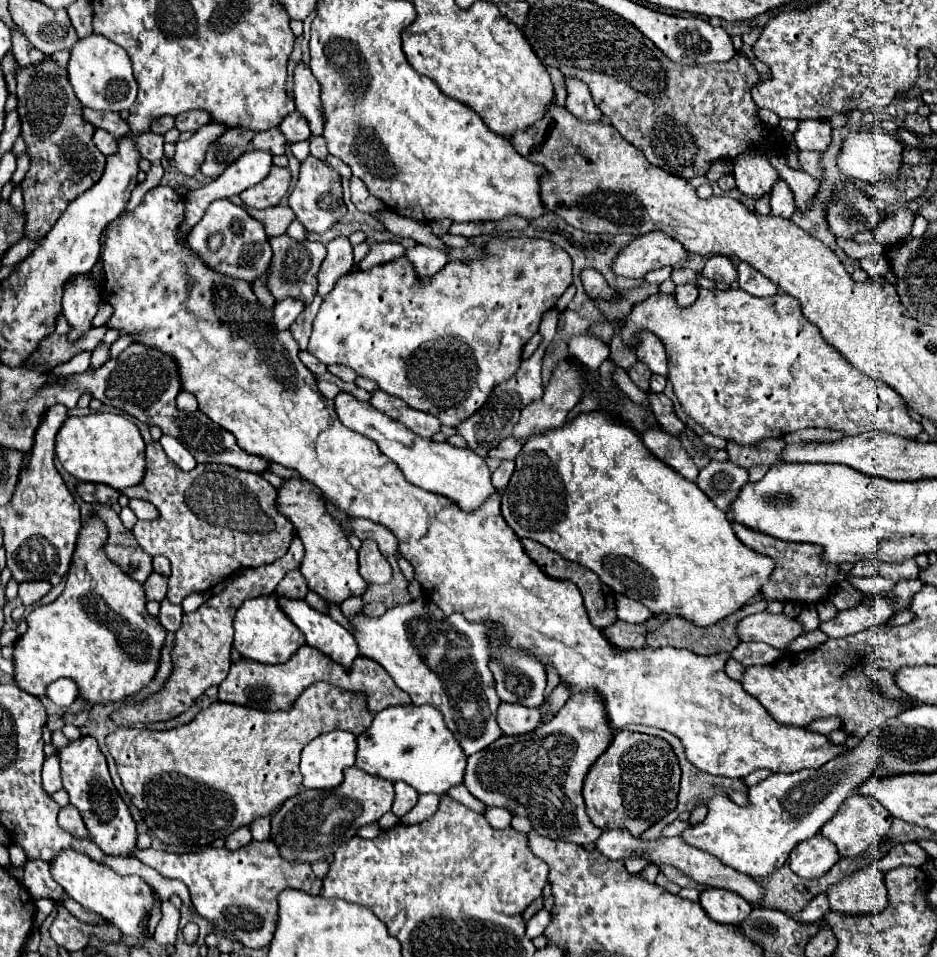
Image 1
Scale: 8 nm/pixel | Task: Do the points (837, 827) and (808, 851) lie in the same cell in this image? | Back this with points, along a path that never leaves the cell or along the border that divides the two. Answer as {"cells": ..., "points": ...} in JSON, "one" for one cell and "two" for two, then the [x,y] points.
{"cells":"two","points":[[819,833],[822,833],[826,838],[828,838],[828,840],[831,840],[836,845],[838,852],[841,854],[841,857]]}

